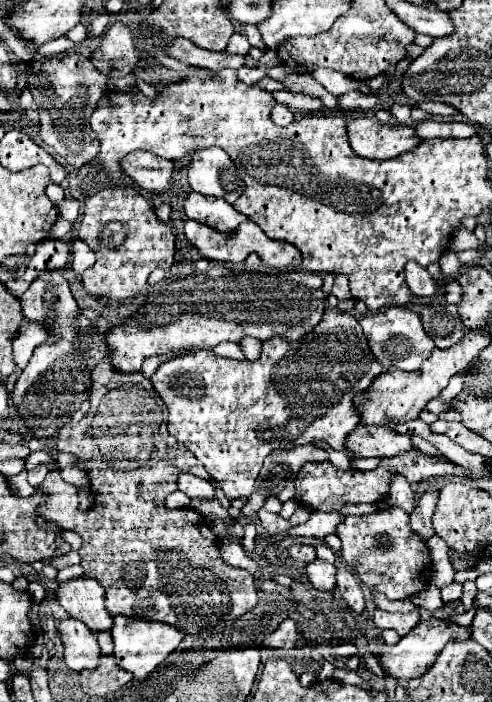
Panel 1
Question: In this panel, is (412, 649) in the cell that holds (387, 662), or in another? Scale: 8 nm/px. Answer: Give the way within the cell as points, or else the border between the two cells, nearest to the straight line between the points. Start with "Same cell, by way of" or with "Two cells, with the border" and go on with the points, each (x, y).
Same cell, by way of (391, 662)

